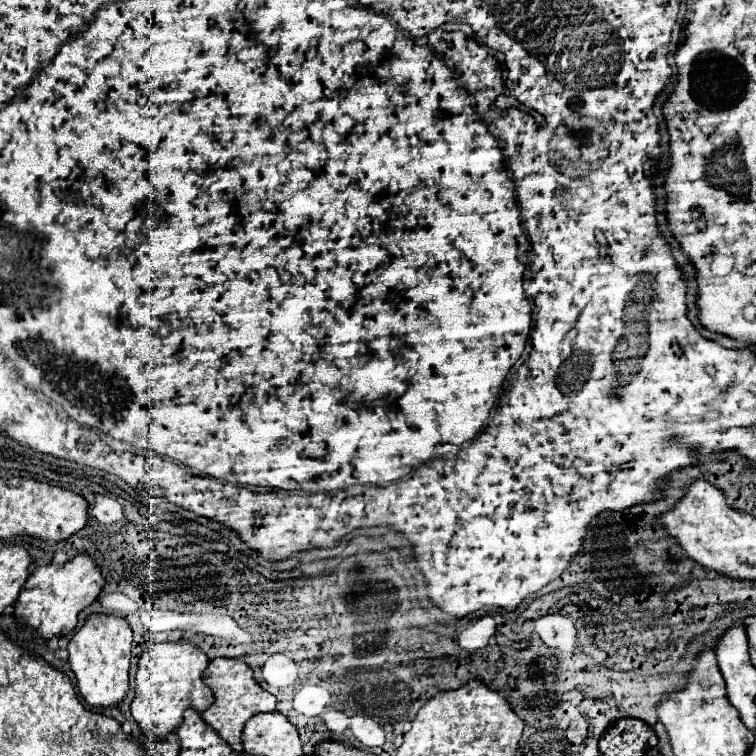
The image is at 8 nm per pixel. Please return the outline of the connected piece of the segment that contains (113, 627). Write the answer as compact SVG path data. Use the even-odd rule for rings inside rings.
M93 613L69 641L69 665L77 677L77 687L91 707L109 707L123 701L129 681L131 627L123 617Z

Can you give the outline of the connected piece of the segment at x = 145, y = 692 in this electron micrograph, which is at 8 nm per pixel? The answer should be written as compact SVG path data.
M165 641L153 643L145 649L135 675L135 697L131 703L131 715L139 721L143 733L149 737L165 737L169 731L181 725L183 711L193 707L199 713L213 703L213 691L203 683L203 671L209 665L209 657L193 641Z

